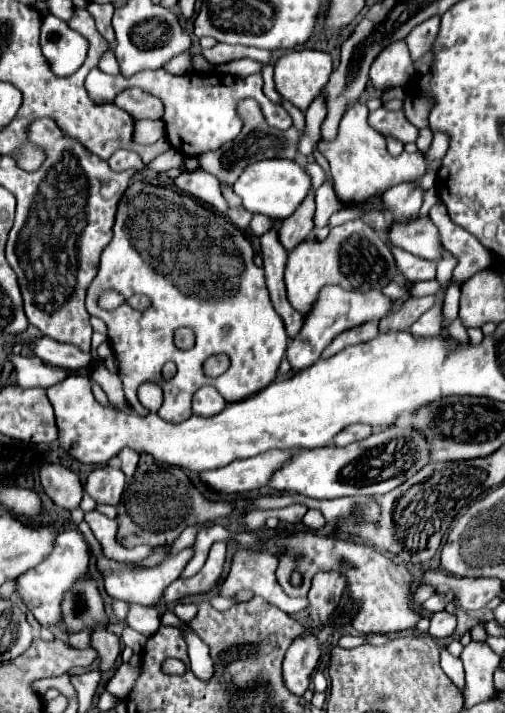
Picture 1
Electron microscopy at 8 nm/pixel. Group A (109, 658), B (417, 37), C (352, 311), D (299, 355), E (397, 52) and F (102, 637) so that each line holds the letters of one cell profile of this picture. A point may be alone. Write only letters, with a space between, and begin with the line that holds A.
A F
B
C D
E

